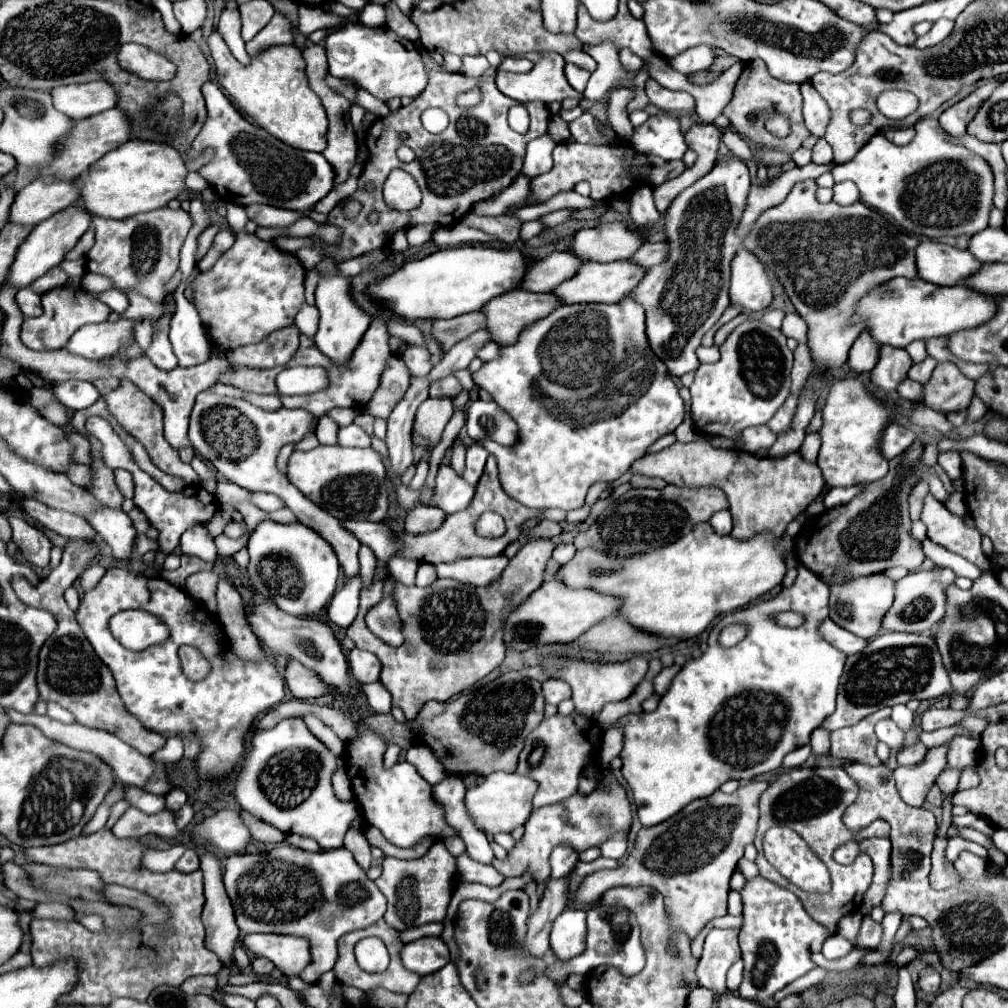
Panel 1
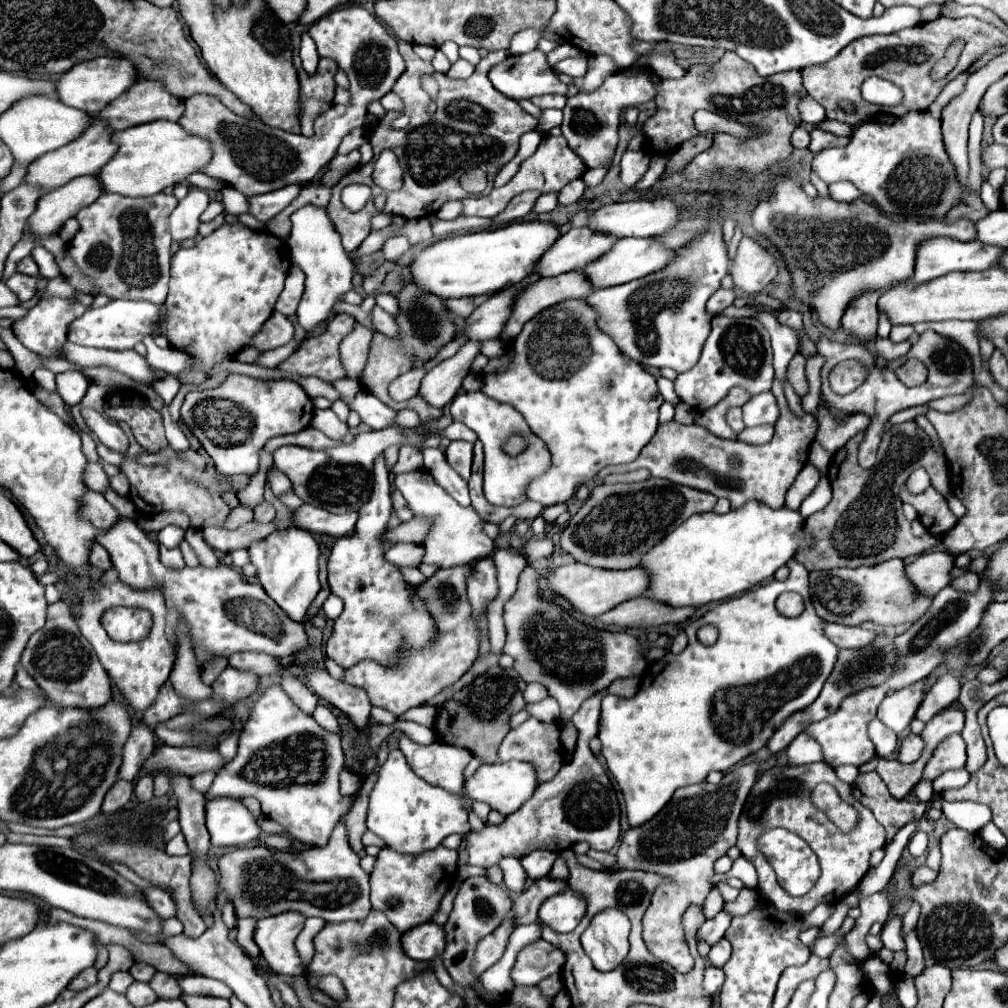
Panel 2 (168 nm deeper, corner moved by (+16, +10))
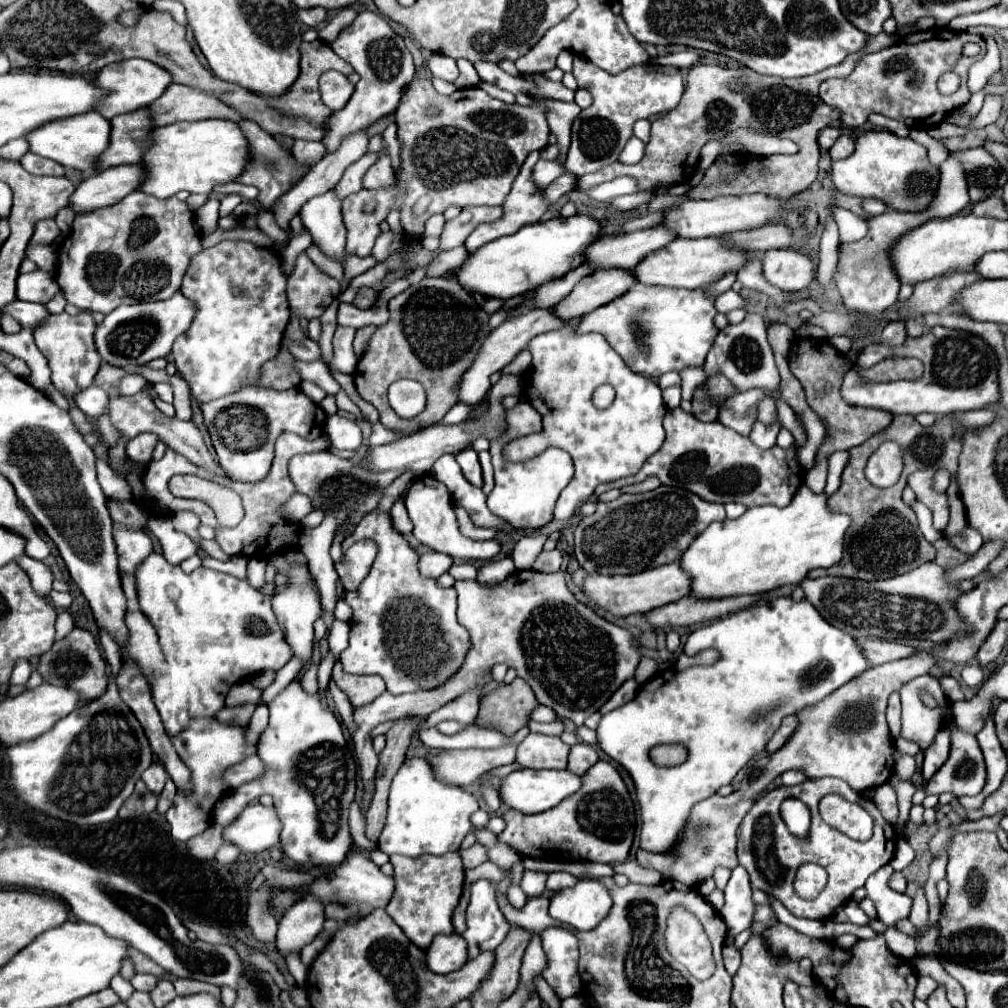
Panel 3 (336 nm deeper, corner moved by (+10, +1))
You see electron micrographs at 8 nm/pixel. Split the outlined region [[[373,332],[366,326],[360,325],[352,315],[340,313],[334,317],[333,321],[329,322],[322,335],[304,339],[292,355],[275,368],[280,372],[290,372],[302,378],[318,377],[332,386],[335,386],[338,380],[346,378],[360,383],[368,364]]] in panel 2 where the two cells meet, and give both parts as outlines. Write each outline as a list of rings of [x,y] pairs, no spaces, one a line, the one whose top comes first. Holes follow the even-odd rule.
[[[348,313],[336,315],[334,320],[329,322],[328,327],[326,327],[322,335],[304,339],[288,359],[285,359],[275,367],[276,370],[280,372],[290,372],[302,378],[308,376],[318,377],[318,379],[328,383],[328,385],[335,386],[338,380],[347,378],[346,369],[342,366],[340,344],[342,344],[342,340],[355,329],[356,322],[355,317],[352,317],[352,315]]]
[[[356,322],[355,329],[342,340],[340,356],[347,378],[361,382],[373,338],[373,330]]]

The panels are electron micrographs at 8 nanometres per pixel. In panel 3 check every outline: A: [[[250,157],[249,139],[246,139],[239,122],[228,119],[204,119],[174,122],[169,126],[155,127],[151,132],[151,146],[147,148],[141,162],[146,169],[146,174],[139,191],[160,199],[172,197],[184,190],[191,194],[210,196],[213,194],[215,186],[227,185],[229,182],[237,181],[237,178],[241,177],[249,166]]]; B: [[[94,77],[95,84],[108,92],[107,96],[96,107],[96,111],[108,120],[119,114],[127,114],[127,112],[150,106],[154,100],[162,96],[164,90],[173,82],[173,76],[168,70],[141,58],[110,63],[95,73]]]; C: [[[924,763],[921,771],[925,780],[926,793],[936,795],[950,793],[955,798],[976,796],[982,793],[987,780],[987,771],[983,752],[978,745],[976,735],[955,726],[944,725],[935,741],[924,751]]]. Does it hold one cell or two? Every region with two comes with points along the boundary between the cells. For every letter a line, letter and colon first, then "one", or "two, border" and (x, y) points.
A: one
B: one
C: two, border (950, 726), (949, 755), (931, 778), (925, 781)

